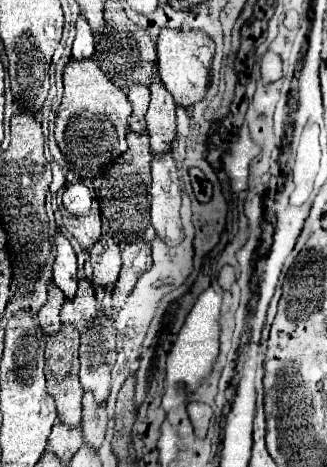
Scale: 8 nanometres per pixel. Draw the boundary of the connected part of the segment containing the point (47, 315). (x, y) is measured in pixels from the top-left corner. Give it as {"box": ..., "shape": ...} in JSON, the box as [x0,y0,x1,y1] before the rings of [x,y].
{"box":[38,280,66,334],"shape":[[[50,280],[48,282],[48,300],[38,312],[40,328],[46,334],[56,334],[60,330],[60,326],[62,326],[62,322],[60,322],[60,308],[62,308],[64,300],[66,300],[64,292]]]}

